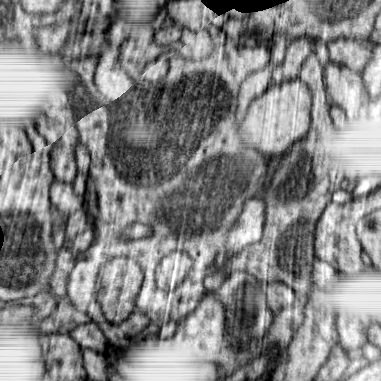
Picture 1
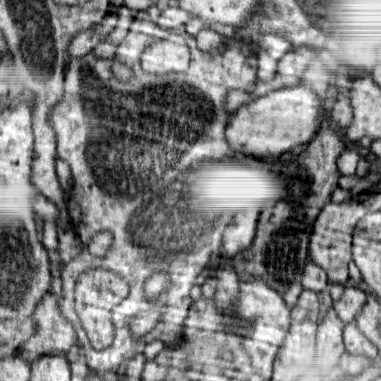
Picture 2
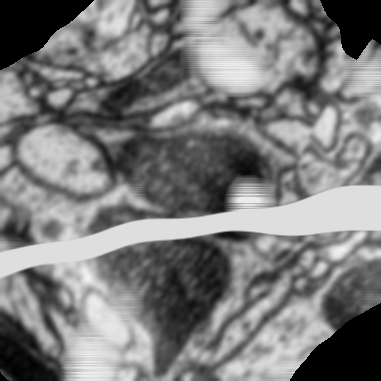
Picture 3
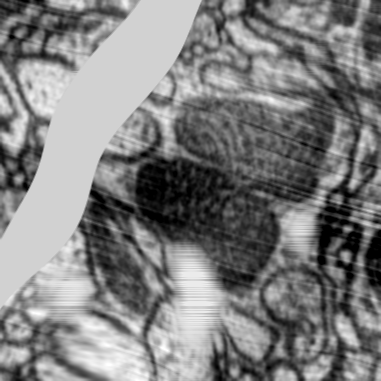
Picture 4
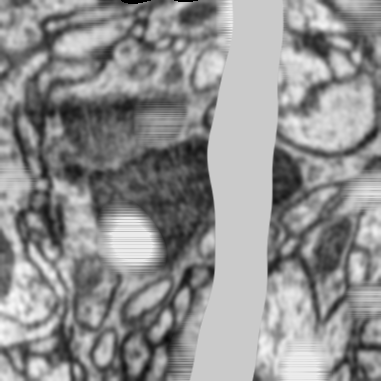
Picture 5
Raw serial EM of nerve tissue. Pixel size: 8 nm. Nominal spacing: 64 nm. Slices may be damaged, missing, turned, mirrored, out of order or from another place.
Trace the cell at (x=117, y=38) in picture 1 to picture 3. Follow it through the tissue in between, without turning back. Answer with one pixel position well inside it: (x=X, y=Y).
(x=127, y=375)

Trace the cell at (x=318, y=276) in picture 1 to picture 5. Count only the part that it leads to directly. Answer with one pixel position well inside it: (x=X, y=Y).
(x=358, y=262)

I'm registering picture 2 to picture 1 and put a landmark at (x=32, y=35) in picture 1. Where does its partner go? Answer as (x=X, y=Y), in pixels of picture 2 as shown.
(x=58, y=26)

